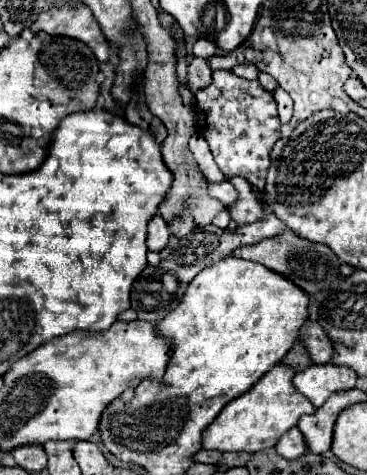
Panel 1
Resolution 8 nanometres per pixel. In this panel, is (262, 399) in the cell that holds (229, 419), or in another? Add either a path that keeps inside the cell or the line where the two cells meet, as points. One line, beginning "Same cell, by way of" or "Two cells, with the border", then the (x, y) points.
Same cell, by way of (231, 409)

